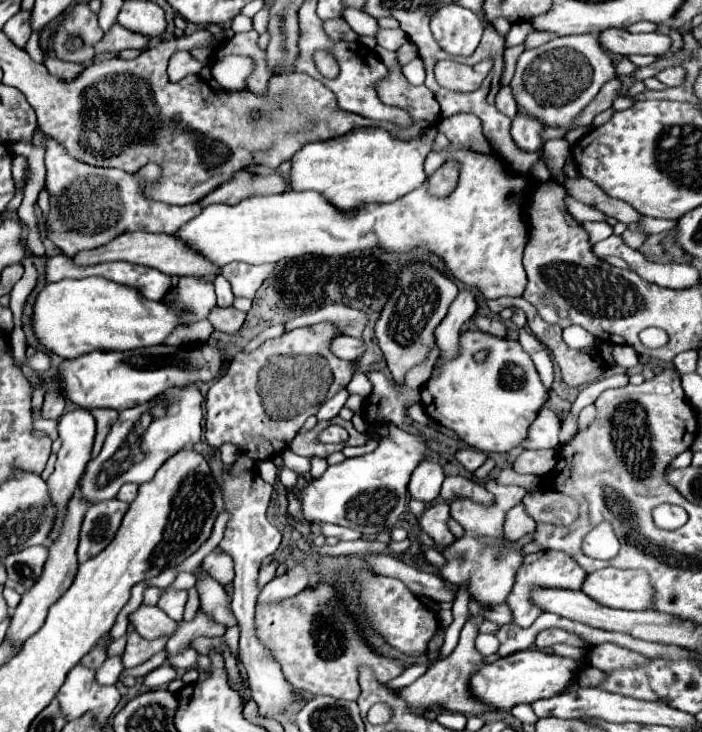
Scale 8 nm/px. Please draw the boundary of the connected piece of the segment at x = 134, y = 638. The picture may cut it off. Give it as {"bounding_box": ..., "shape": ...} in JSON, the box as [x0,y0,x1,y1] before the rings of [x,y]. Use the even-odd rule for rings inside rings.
{"bounding_box":[122,632,166,668],"shape":[[[130,632],[126,634],[126,650],[122,654],[122,664],[124,668],[134,668],[142,662],[146,662],[152,654],[164,650],[166,638],[156,638],[156,640],[144,640],[140,634]]]}

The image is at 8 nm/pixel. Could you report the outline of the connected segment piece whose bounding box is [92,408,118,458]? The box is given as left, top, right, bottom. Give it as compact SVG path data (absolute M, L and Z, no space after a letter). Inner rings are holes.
M98 408L98 410L92 410L92 416L96 418L96 438L94 438L92 458L96 458L96 454L100 452L100 448L104 444L104 438L108 434L108 430L118 420L118 412L112 412L112 410L106 410L106 408Z

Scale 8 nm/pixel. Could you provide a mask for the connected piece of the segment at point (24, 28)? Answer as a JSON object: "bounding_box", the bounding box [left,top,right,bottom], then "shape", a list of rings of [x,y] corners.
{"bounding_box":[2,10,32,48],"shape":[[[20,10],[16,16],[12,16],[12,20],[8,20],[8,24],[4,24],[2,32],[12,40],[14,46],[18,48],[24,48],[32,30],[30,30],[30,12],[24,12]]]}

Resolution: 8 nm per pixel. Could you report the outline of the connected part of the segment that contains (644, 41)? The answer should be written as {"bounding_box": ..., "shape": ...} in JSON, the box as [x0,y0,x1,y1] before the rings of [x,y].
{"bounding_box":[598,30,672,56],"shape":[[[606,30],[598,34],[598,40],[606,52],[620,56],[632,56],[632,54],[662,56],[672,44],[668,36],[658,32],[630,34],[628,30]]]}

